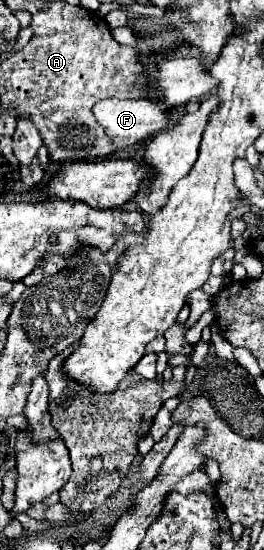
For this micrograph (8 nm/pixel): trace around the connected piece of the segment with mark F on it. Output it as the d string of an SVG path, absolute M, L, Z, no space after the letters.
M120 98L100 100L98 104L94 104L94 116L106 128L106 134L112 136L118 148L126 148L136 142L152 138L154 134L166 130L172 120L170 114L162 110L162 106L154 100L120 100Z

